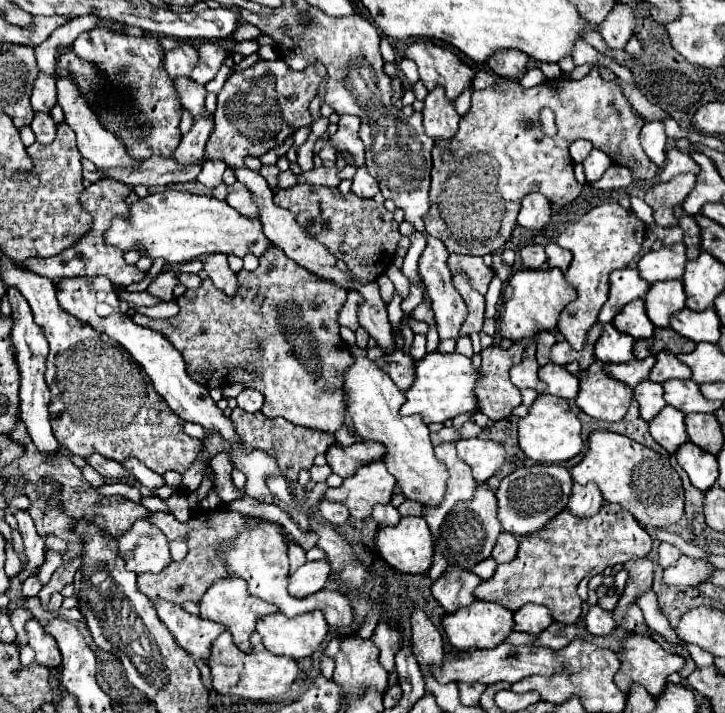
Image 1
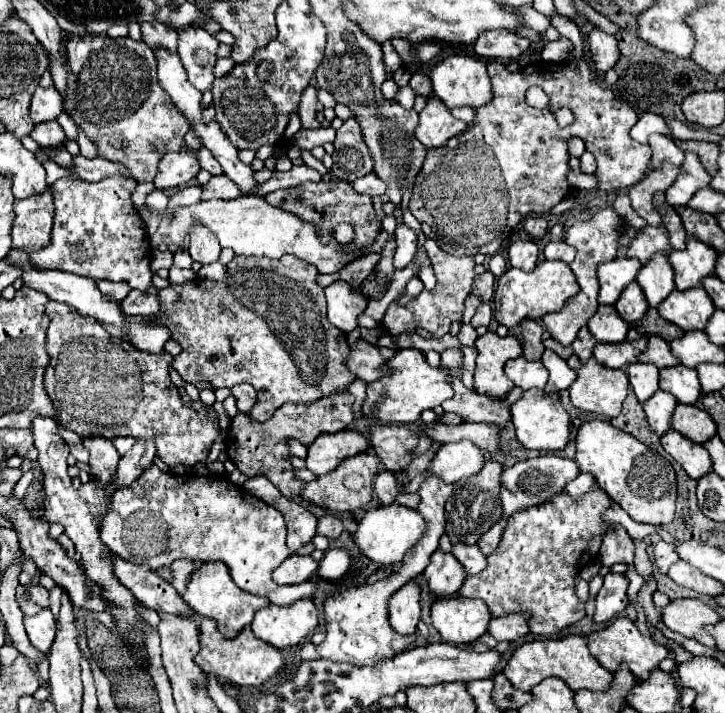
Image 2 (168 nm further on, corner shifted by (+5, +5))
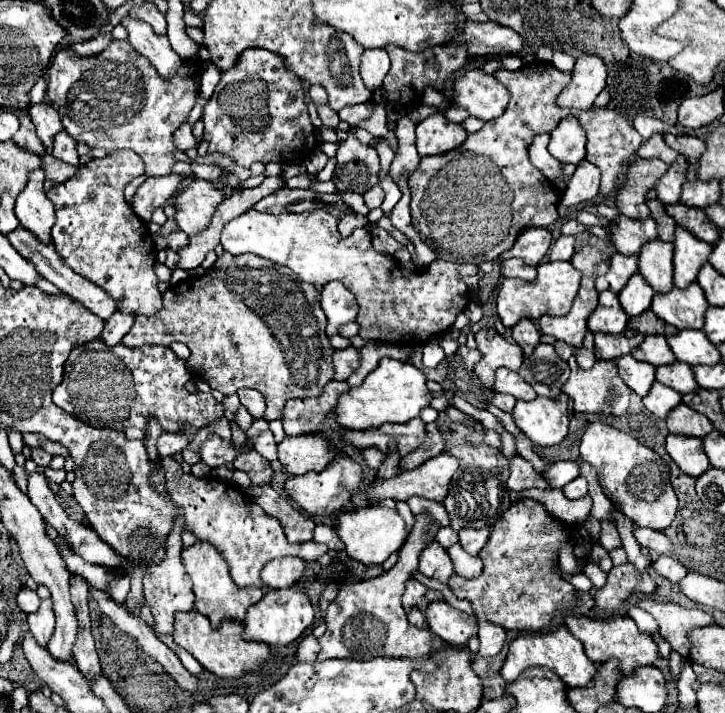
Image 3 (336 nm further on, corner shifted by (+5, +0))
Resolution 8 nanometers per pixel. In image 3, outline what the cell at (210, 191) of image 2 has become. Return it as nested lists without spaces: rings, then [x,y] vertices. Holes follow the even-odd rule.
[[[203,179],[191,181],[175,199],[175,207],[177,207],[175,221],[179,229],[185,231],[187,237],[205,231],[205,227],[209,227],[211,217],[223,199],[225,199],[225,191],[213,187],[209,181]]]

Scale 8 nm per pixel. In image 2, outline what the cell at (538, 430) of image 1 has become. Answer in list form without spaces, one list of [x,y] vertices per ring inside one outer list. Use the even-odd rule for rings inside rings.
[[[527,390],[511,406],[511,420],[515,424],[517,440],[531,450],[561,450],[569,442],[569,414],[561,406],[559,394],[545,394],[543,390]]]

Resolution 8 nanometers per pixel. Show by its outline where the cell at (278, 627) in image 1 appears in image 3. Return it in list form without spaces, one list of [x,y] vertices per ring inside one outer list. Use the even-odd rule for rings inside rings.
[[[281,589],[281,591],[267,591],[263,595],[263,599],[255,605],[249,607],[247,617],[245,617],[245,629],[243,629],[243,637],[247,641],[261,641],[273,647],[281,647],[281,645],[289,645],[295,639],[299,639],[303,635],[303,631],[307,631],[313,625],[313,607],[307,595],[303,595],[297,589]]]

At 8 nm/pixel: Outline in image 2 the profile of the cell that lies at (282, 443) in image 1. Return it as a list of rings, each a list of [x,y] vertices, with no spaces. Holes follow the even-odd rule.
[[[347,390],[331,394],[329,398],[321,398],[319,402],[303,404],[303,406],[295,406],[289,402],[289,404],[283,404],[277,410],[277,414],[273,414],[273,418],[269,418],[263,424],[251,422],[251,418],[247,414],[239,412],[231,420],[231,426],[227,430],[227,440],[225,440],[227,456],[245,476],[251,478],[257,474],[265,474],[281,490],[283,496],[287,496],[287,498],[299,496],[299,490],[305,482],[299,482],[293,476],[295,468],[287,460],[287,454],[289,454],[287,438],[297,438],[301,444],[309,446],[313,442],[313,438],[317,438],[323,432],[345,430],[353,420],[353,402],[355,402],[355,398]]]

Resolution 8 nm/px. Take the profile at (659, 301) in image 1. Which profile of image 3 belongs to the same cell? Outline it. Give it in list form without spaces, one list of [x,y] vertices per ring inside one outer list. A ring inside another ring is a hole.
[[[647,243],[639,253],[639,273],[655,293],[667,293],[673,287],[673,243]]]

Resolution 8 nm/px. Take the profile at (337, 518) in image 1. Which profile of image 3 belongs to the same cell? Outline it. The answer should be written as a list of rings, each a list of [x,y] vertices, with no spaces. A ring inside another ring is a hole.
[[[317,525],[317,527],[315,527],[315,537],[313,537],[313,541],[325,543],[329,549],[335,549],[335,551],[341,551],[341,549],[343,549],[343,543],[341,543],[337,531],[335,531],[333,527],[329,527],[329,525]]]

